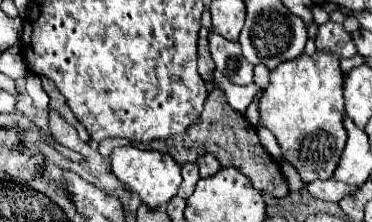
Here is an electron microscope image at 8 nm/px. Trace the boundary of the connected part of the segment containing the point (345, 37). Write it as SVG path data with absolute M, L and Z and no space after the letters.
M332 20L320 26L316 36L316 48L328 50L340 58L350 58L356 54L356 44L352 40L352 34L346 32L342 24Z

